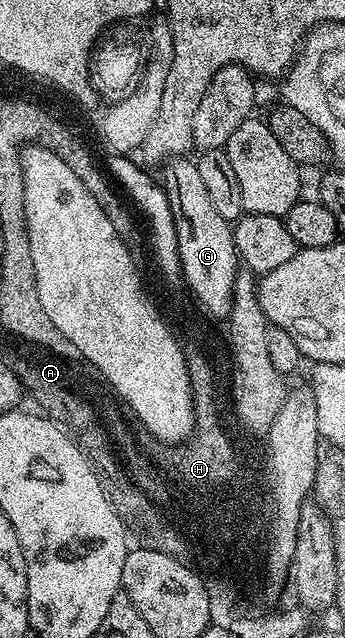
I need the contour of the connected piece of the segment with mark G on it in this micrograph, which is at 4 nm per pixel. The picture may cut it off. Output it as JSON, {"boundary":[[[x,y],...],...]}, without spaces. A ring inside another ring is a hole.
{"boundary":[[[174,155],[164,162],[163,186],[174,216],[175,235],[178,236],[179,259],[184,288],[193,292],[200,312],[206,318],[228,318],[233,310],[233,284],[239,272],[239,258],[233,242],[231,222],[219,215],[211,204],[196,160],[185,155]]]}

